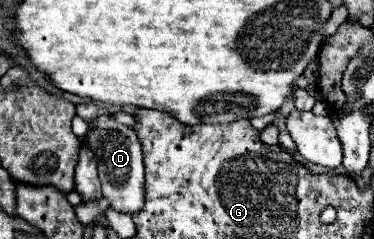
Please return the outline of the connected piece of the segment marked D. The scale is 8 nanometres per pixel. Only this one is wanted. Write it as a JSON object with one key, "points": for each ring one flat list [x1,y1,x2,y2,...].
{"points":[[93,102,77,104,77,116,83,120,93,120,93,130,87,136,89,146,95,152,97,166,99,166,99,180,103,188,103,198,109,200,111,208,121,214,137,214,143,210,145,204,145,180,143,180,143,156,141,156,141,144,135,136,135,130,129,126,123,126,111,118,111,112,99,108]]}

